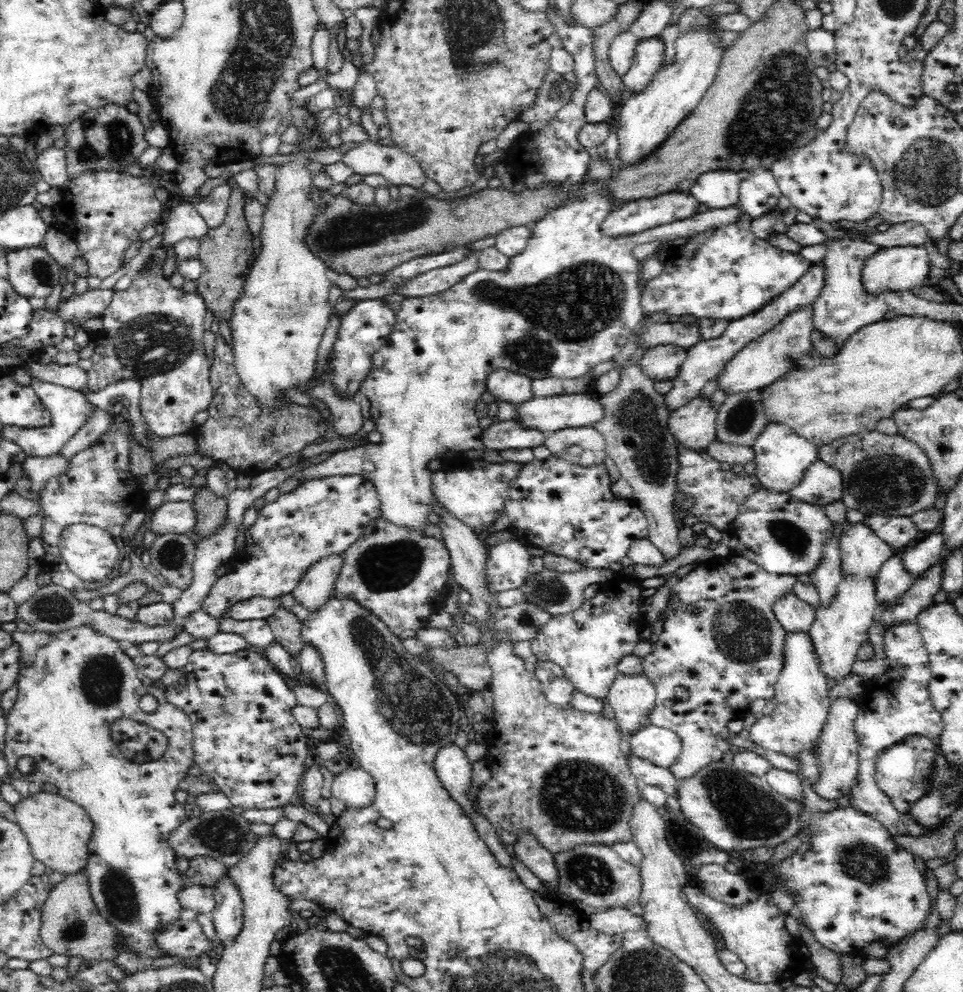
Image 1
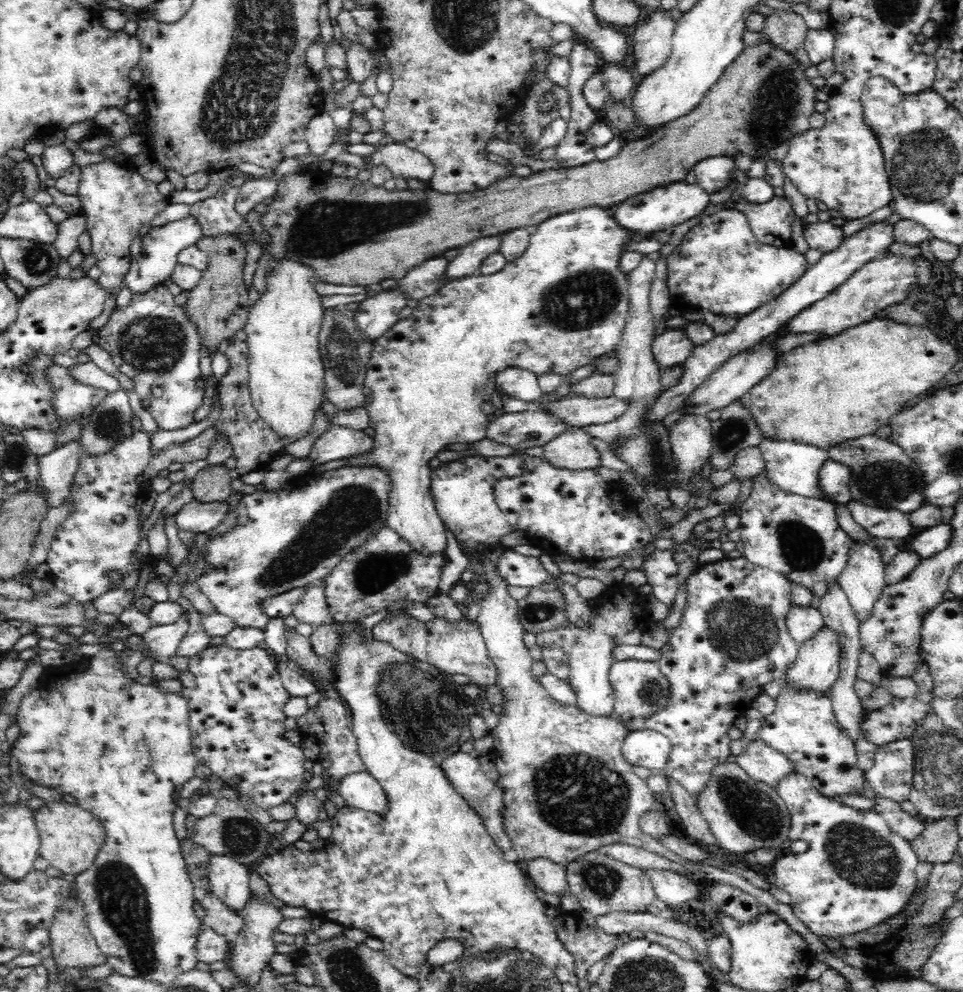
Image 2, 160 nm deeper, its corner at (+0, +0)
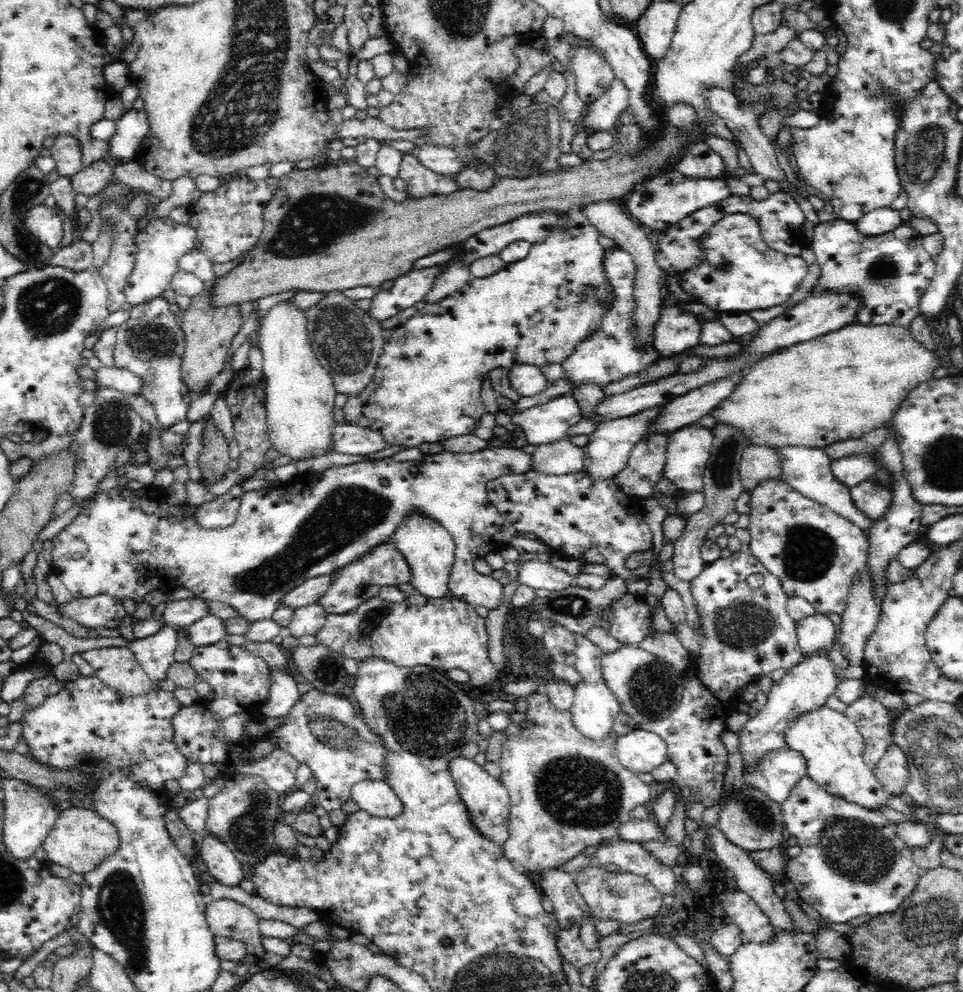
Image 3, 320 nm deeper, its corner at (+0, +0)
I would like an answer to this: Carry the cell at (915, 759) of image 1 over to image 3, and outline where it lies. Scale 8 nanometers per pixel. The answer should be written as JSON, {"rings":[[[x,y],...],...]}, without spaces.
{"rings":[[[892,743],[874,769],[874,775],[880,781],[880,785],[890,791],[892,796],[900,796],[905,792],[909,779],[909,760],[906,753]]]}

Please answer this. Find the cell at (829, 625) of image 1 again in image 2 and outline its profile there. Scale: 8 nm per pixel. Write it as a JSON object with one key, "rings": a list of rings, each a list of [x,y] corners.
{"rings":[[[824,626],[799,645],[798,656],[786,671],[784,681],[800,690],[826,692],[839,677],[840,650],[838,633]]]}

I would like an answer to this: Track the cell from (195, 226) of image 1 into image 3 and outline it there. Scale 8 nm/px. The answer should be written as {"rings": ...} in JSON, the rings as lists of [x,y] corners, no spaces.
{"rings":[[[170,217],[155,218],[150,219],[146,227],[136,233],[135,241],[135,265],[123,290],[125,302],[130,306],[146,304],[168,290],[172,277],[179,271],[177,264],[180,258],[196,249],[197,232],[189,224],[178,224]]]}

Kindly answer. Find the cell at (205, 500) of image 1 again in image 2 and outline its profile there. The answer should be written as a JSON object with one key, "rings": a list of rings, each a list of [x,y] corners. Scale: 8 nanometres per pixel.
{"rings":[[[225,464],[208,465],[196,474],[190,486],[193,498],[202,503],[228,501],[230,494],[235,492],[232,489],[232,481]]]}

